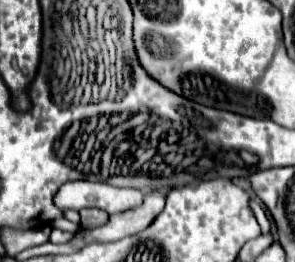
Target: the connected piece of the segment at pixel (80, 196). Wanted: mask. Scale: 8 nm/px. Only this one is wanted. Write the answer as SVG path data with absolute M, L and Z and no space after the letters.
M76 180L66 182L54 196L54 204L60 212L82 210L82 208L100 208L108 214L122 214L134 210L142 204L144 194L132 188L116 188L110 184Z

